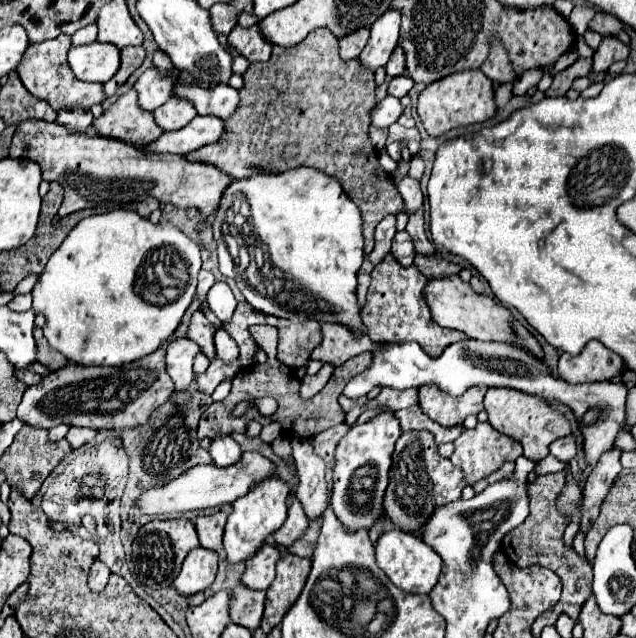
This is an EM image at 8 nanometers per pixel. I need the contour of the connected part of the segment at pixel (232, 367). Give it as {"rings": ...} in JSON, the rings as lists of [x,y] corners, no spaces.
{"rings":[[[213,360],[213,362],[209,364],[209,368],[207,368],[201,376],[197,376],[199,388],[201,388],[203,392],[207,392],[207,394],[213,394],[213,390],[215,390],[223,380],[233,378],[233,376],[239,372],[239,368],[241,368],[239,360],[229,362],[229,364],[223,362],[223,360]]]}

